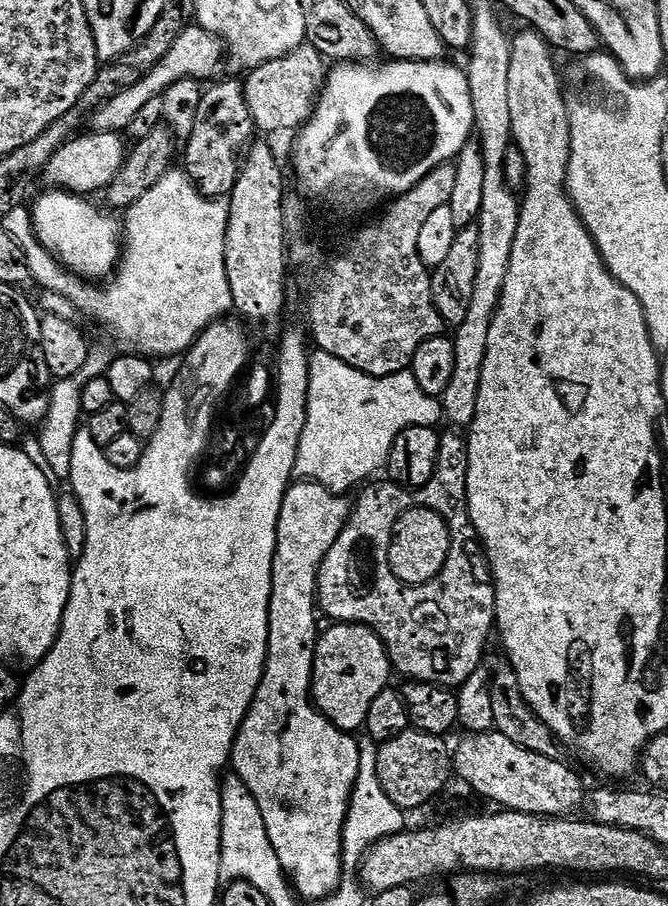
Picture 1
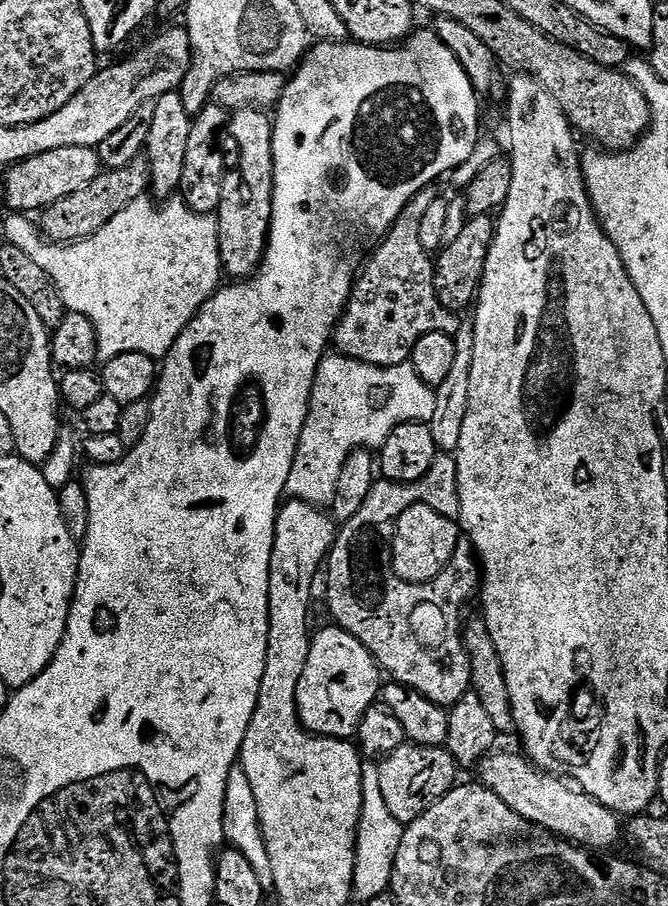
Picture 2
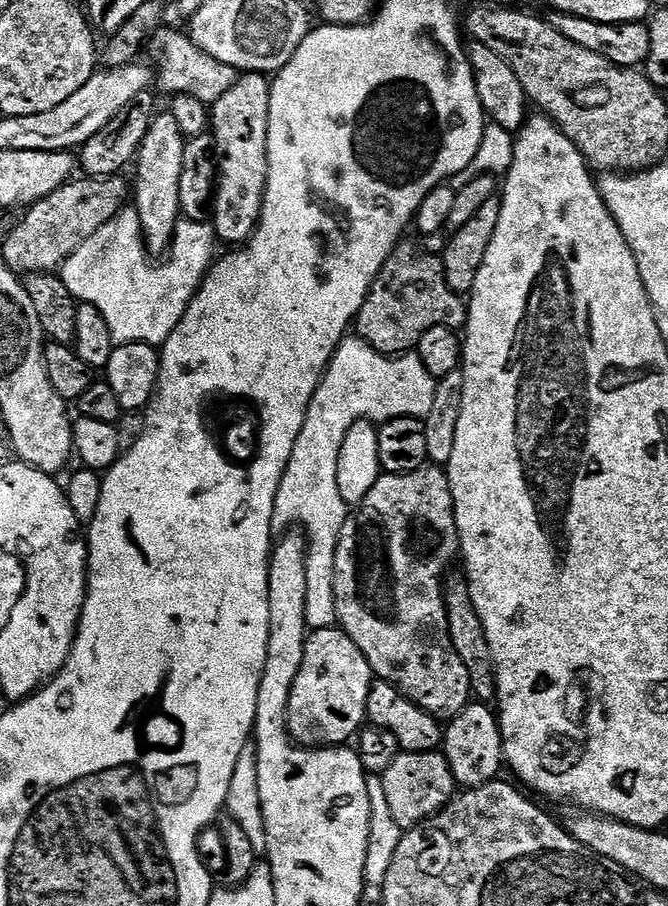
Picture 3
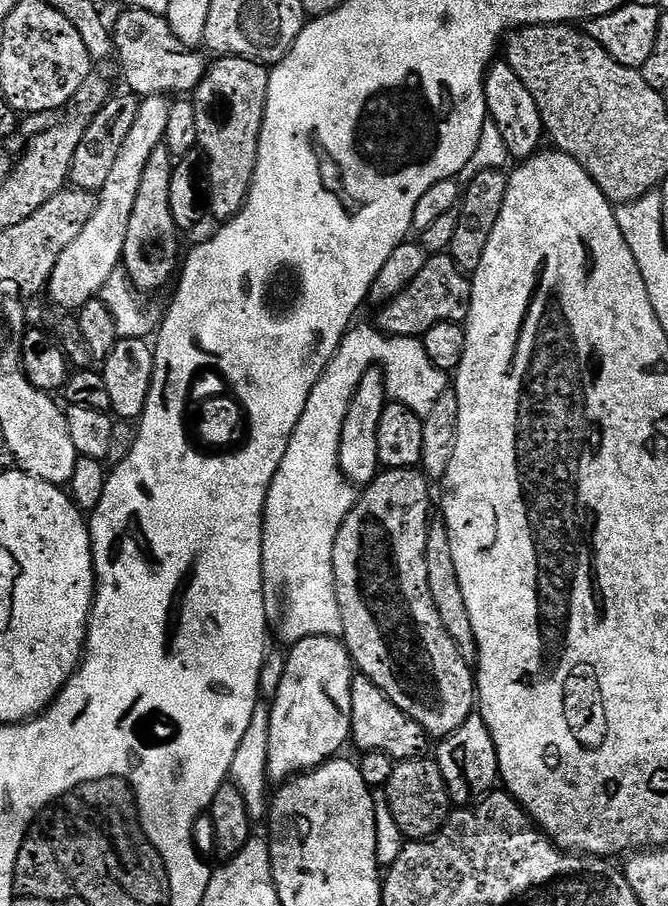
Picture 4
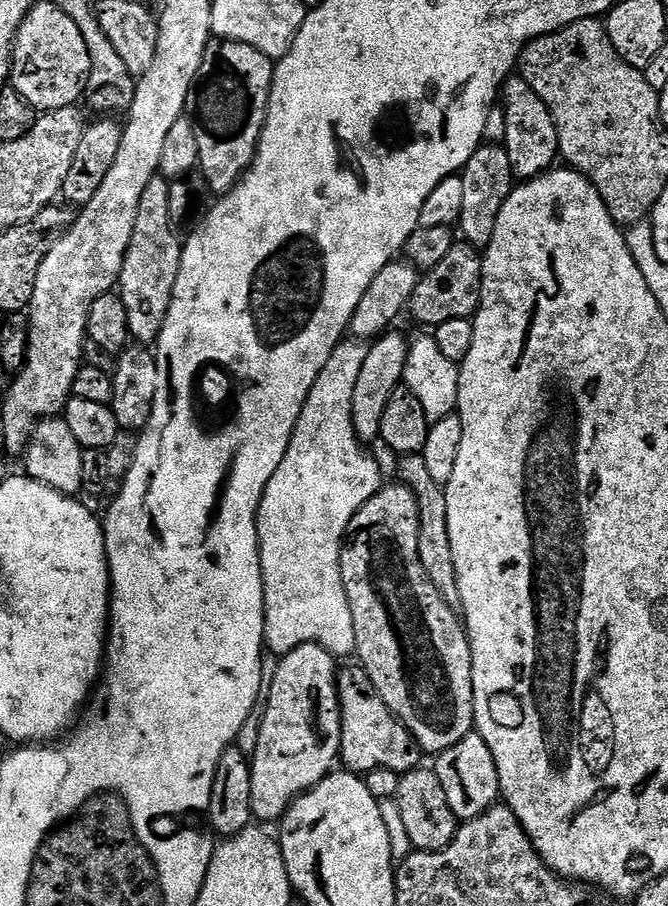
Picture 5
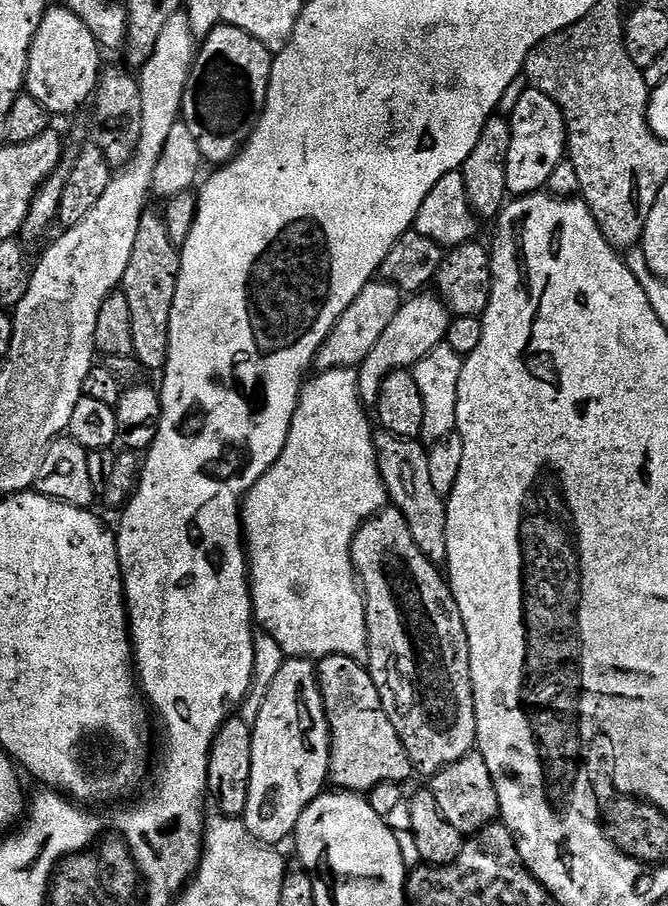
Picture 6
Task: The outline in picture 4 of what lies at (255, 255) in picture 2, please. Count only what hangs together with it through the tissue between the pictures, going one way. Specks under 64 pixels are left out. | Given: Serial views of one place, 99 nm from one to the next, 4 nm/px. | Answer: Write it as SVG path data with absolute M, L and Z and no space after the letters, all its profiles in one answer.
M220 56L213 60L216 61L207 65L202 82L191 93L190 115L198 126L198 145L206 161L208 201L213 217L227 222L244 209L250 194L268 101L269 69L245 56Z

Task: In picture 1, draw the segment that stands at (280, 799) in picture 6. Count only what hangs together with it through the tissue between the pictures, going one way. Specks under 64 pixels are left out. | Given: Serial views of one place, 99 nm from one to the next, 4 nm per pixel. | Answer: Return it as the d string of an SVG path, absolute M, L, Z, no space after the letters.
M333 623L319 633L316 642L316 657L314 658L314 670L312 671L312 699L316 711L324 715L334 726L338 726L343 732L356 734L364 728L366 718L370 714L370 702L382 694L382 690L389 687L388 675L393 675L392 663L388 660L388 652L384 649L384 643L378 638L374 629L365 624Z

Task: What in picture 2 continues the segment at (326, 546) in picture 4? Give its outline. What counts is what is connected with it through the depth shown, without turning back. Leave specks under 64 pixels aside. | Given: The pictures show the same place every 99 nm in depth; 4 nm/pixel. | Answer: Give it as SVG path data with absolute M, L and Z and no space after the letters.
M343 354L332 355L325 355L316 371L306 426L286 489L291 499L317 506L337 499L342 470L352 452L379 449L400 424L429 423L436 401L435 391L418 378L411 363L379 368Z

